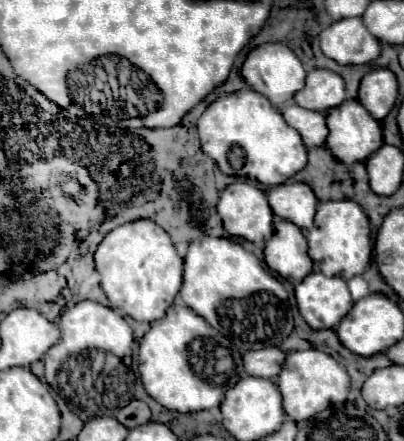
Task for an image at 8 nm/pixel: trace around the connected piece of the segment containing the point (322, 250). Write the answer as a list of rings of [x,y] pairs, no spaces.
[[[320,202],[314,218],[314,228],[306,236],[308,254],[314,260],[316,268],[326,276],[338,276],[350,280],[362,274],[370,266],[372,242],[370,242],[370,222],[368,216],[356,202]]]

